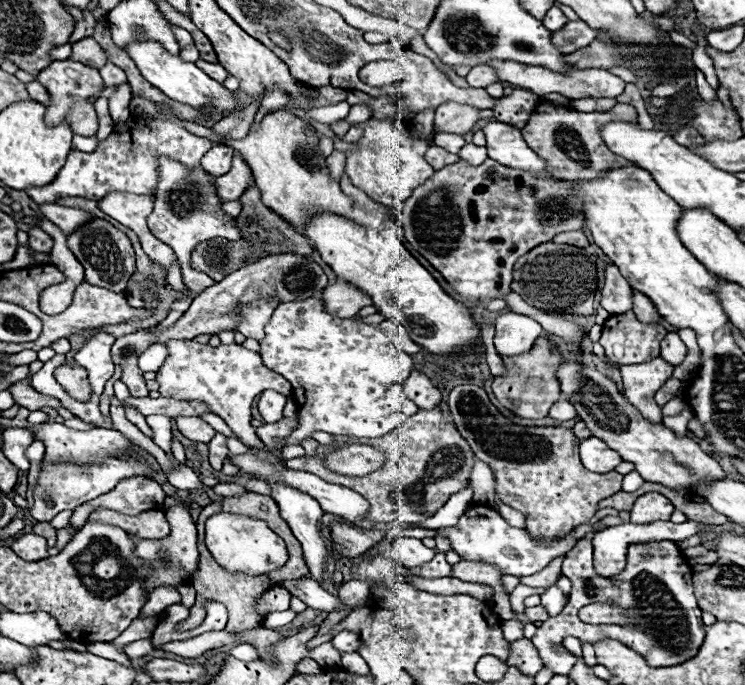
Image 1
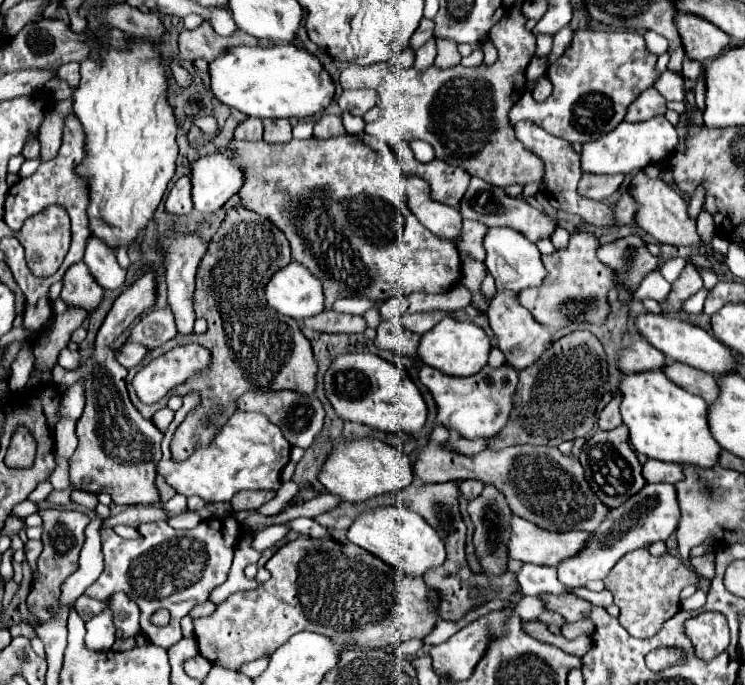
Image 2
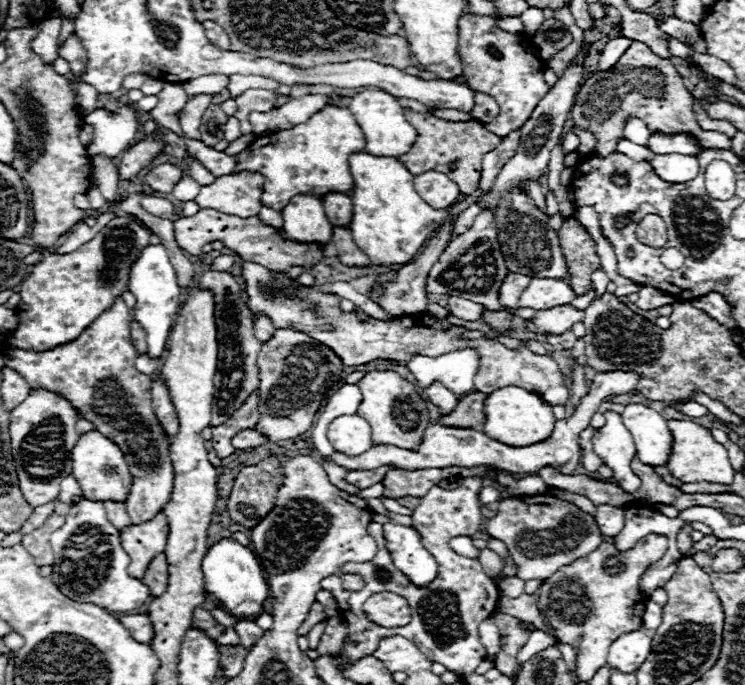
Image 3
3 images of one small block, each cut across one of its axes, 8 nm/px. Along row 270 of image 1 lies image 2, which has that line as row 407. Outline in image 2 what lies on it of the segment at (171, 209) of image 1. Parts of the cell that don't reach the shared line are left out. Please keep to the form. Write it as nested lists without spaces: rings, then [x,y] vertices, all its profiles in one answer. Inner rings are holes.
[[[198,392],[184,396],[184,406],[174,414],[174,420],[162,440],[162,460],[158,464],[158,474],[184,496],[200,496],[208,502],[230,502],[238,490],[278,490],[280,472],[290,460],[290,444],[282,436],[282,430],[276,424],[258,412],[236,412],[220,428],[218,436],[208,446],[196,446],[192,456],[182,462],[174,462],[170,456],[170,442],[176,428],[184,422],[186,414],[198,406]]]

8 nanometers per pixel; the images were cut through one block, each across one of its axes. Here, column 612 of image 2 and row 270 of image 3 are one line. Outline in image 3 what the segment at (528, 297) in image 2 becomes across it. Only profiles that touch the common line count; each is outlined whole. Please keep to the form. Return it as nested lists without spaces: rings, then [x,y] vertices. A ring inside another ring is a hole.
[[[200,210],[196,216],[190,220],[176,220],[174,222],[174,236],[180,248],[184,248],[192,256],[202,254],[202,246],[206,242],[220,240],[226,248],[234,250],[242,260],[246,262],[256,262],[262,264],[264,268],[272,272],[288,272],[290,266],[300,264],[300,266],[316,266],[318,262],[324,260],[324,252],[316,244],[296,244],[290,240],[282,240],[278,230],[272,226],[264,226],[258,216],[252,216],[250,220],[242,220],[238,216],[228,216],[218,210]]]

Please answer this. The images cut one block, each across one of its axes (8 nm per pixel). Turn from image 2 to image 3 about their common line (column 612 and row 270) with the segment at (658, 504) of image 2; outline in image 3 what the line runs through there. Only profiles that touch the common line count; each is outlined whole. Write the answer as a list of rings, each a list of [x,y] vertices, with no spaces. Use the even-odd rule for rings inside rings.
[[[580,62],[578,66],[570,66],[570,70],[556,82],[556,86],[540,100],[532,116],[520,126],[522,142],[516,148],[516,154],[512,156],[512,160],[504,164],[500,176],[496,176],[490,192],[478,196],[480,204],[494,210],[500,250],[504,252],[504,262],[510,272],[520,272],[530,278],[532,276],[556,276],[564,280],[568,276],[566,260],[560,250],[556,232],[548,226],[548,216],[542,210],[538,210],[530,194],[518,190],[518,184],[522,180],[540,180],[544,176],[548,160],[550,160],[550,150],[558,144],[564,132],[562,128],[568,120],[568,114],[572,110],[582,78],[584,78],[584,64]]]

